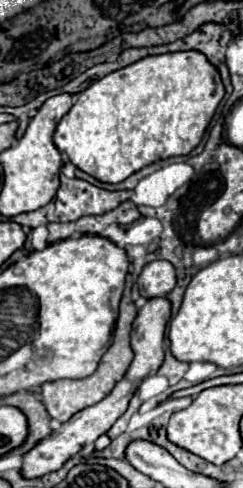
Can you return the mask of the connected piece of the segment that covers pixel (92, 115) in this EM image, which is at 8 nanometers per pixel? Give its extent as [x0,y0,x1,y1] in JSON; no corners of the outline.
[54,53,222,183]

